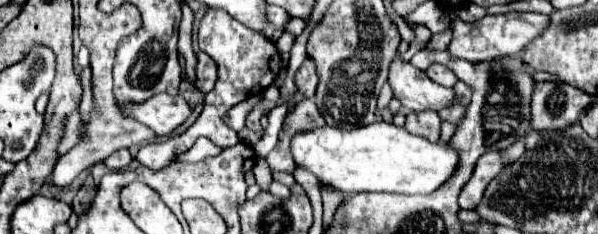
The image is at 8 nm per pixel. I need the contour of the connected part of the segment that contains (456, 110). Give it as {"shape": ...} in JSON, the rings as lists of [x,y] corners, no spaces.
{"shape":[[[454,103],[450,105],[450,107],[446,107],[438,112],[440,119],[442,121],[447,121],[448,123],[454,123],[454,125],[458,125],[460,121],[464,118],[466,113],[465,106]]]}

